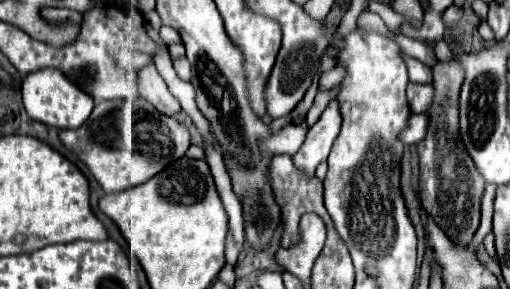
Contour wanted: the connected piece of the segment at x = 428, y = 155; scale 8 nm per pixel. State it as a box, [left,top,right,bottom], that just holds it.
[416,68,484,244]

